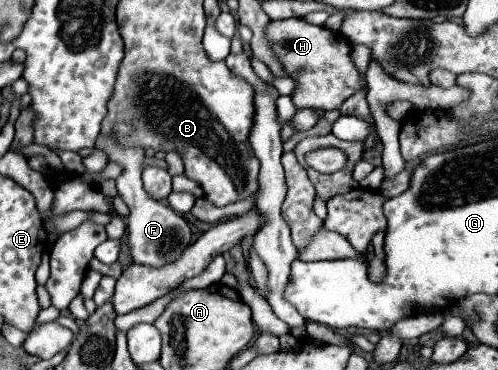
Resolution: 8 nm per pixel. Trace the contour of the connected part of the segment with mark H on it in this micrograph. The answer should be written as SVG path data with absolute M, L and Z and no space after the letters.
M301 18L277 20L267 24L267 38L271 40L271 50L275 52L277 60L281 60L285 74L297 82L291 94L297 108L339 108L365 84L349 56L351 44L343 36L327 32L323 26L307 24Z

